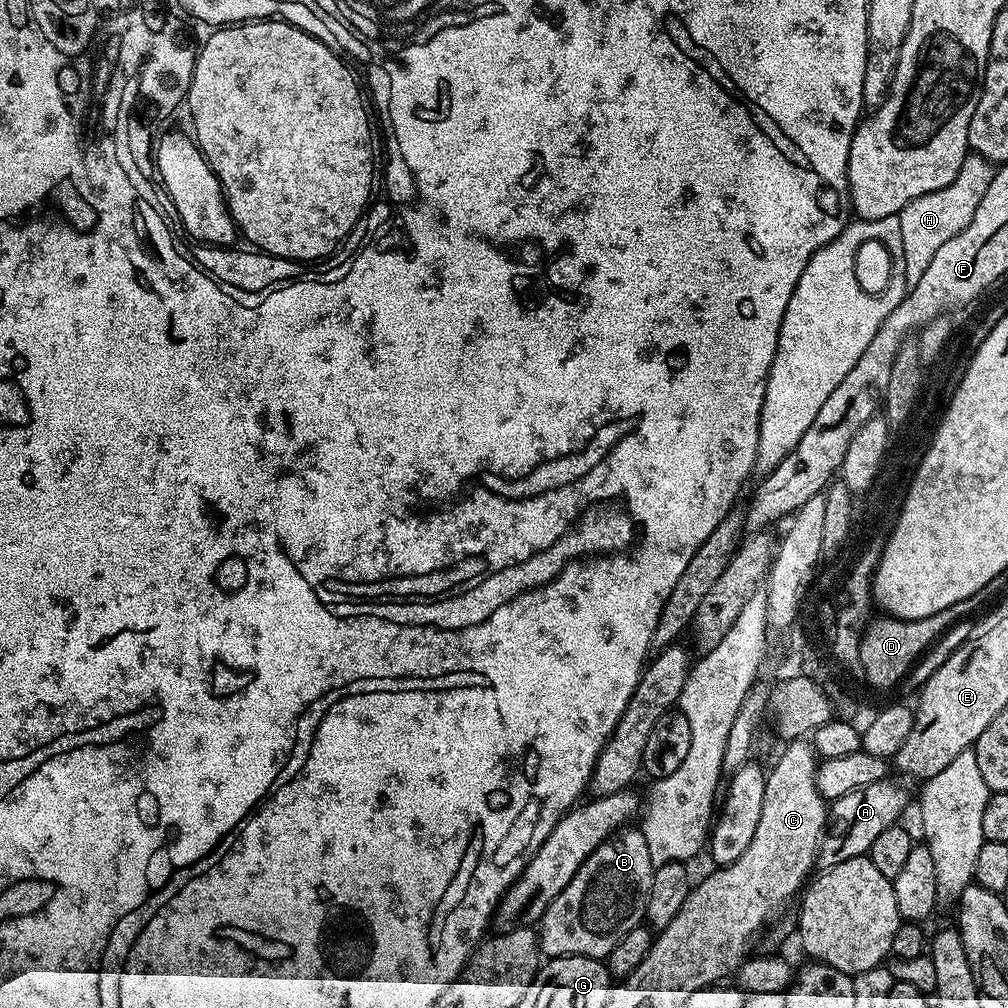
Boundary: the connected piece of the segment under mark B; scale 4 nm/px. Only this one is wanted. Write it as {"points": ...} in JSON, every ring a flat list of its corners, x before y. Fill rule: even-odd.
{"points":[[625,827,613,836,603,840,578,866,578,874,566,882,566,890,550,902,550,906,544,912,543,918,538,922,538,935,540,937,540,950,545,957,558,956,586,956,595,958,607,958,610,950,630,934,630,930,641,927,645,923,644,911,648,905,650,894,650,882,652,881,653,863,650,858,650,850,646,846,646,838,639,827]]}

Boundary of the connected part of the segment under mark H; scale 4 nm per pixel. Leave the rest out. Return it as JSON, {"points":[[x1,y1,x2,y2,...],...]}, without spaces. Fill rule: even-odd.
{"points":[[969,154,965,156,950,186,942,186,942,190,922,194,922,198,914,198,898,213,902,226,902,250,898,256,899,259,904,259,902,275,906,278,908,289,918,286,918,278,926,274,926,266,930,266,934,254,938,254,938,246,950,242,954,234,962,234,962,230,970,226,970,218,974,218,978,202,982,202,982,197,986,195,993,171,994,165,986,158]]}

